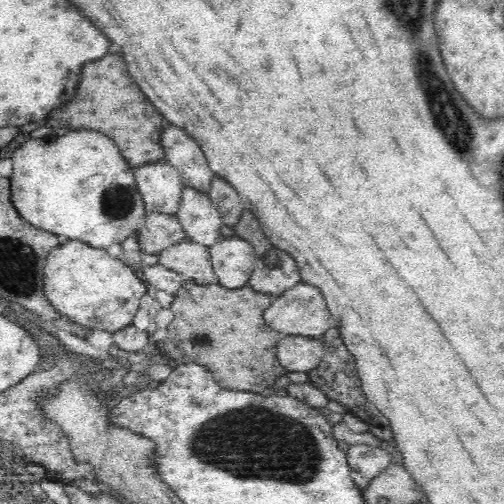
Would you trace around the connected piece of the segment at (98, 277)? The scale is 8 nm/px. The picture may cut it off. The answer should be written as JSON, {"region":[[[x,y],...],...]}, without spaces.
{"region":[[[78,239],[69,240],[66,244],[51,250],[44,272],[43,289],[50,304],[61,315],[88,330],[105,330],[113,333],[128,327],[140,308],[142,297],[147,293],[146,284],[142,283],[123,260],[110,256],[104,248],[92,248],[92,245]]]}

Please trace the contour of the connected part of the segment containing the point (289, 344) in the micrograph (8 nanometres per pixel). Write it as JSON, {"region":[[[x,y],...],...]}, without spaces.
{"region":[[[287,335],[278,340],[278,360],[289,372],[308,373],[318,368],[323,356],[324,347],[319,338]]]}

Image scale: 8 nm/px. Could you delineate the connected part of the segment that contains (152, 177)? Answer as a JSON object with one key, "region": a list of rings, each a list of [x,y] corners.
{"region":[[[165,160],[133,168],[136,188],[144,199],[147,214],[151,212],[176,215],[185,186],[180,171]]]}

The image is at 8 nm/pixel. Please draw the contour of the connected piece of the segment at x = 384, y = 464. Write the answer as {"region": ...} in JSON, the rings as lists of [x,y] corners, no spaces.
{"region":[[[364,444],[350,447],[347,451],[347,459],[352,480],[361,492],[375,476],[388,468],[392,461],[391,454],[386,450]]]}

